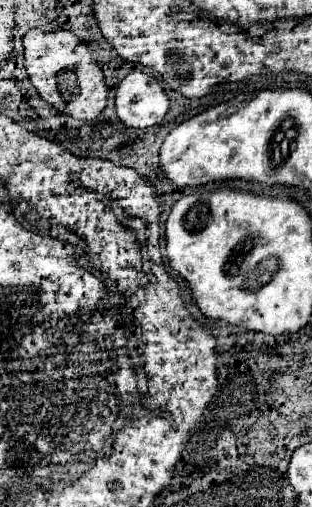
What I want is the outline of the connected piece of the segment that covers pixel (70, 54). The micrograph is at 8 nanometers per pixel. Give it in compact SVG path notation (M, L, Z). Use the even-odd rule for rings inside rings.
M30 29L24 37L24 59L28 77L38 95L64 115L92 123L106 107L106 85L100 67L94 63L90 49L76 39L74 33L60 29L56 33L44 33L42 29Z

